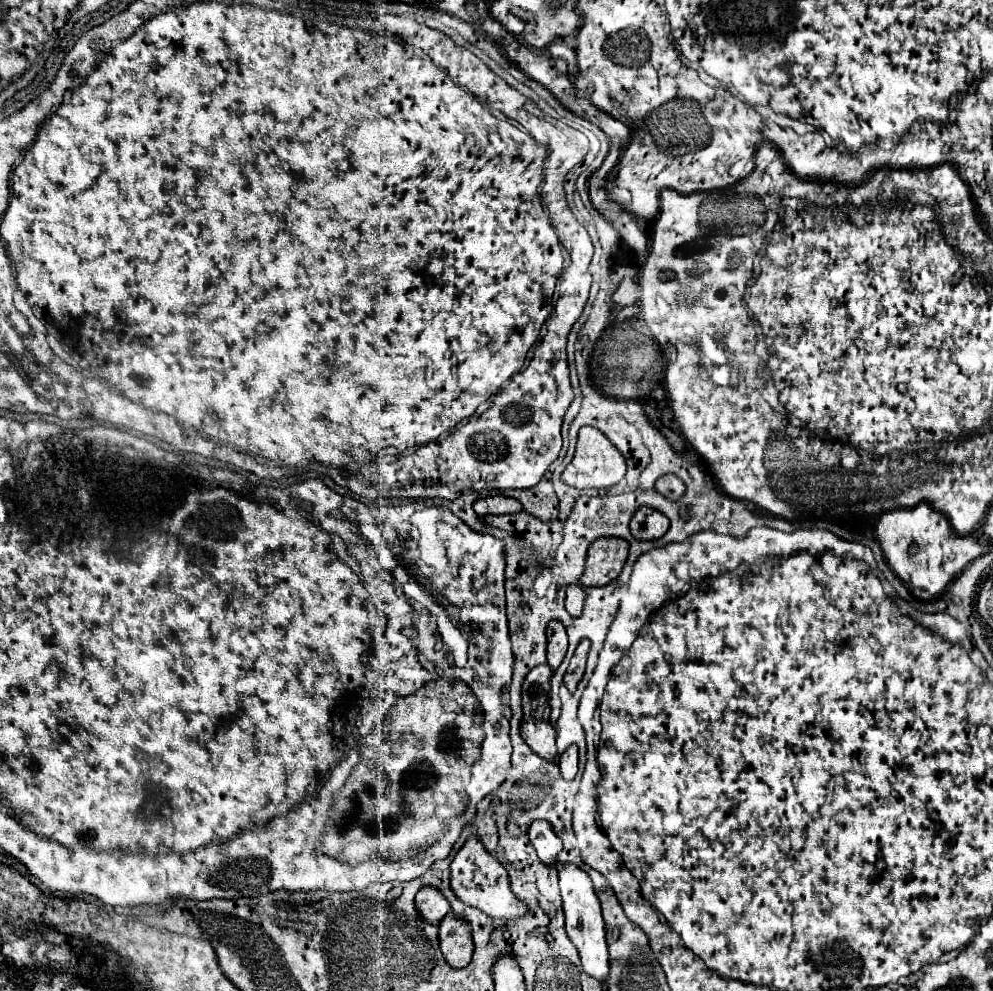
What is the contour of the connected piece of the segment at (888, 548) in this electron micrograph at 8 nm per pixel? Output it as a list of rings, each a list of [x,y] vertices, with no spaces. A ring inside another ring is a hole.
[[[919,503],[913,509],[885,511],[877,523],[877,539],[889,567],[897,573],[905,587],[923,601],[931,601],[943,595],[949,583],[955,579],[957,571],[963,571],[963,567],[955,565],[957,551],[951,549],[949,537],[943,549],[941,513],[933,511],[933,507],[927,503]]]

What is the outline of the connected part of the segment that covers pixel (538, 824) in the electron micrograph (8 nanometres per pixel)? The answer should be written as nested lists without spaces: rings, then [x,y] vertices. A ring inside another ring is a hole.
[[[537,819],[529,825],[527,835],[529,835],[529,841],[533,843],[537,855],[541,857],[541,861],[545,861],[547,865],[555,863],[555,857],[561,851],[561,839],[555,835],[553,825],[549,821]]]

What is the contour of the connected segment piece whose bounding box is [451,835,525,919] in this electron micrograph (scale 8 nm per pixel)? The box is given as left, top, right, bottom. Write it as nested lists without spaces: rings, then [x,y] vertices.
[[[469,835],[465,845],[457,851],[451,863],[451,889],[463,903],[485,911],[493,919],[519,917],[525,911],[525,905],[521,905],[521,901],[517,901],[517,897],[513,897],[513,891],[509,889],[509,877],[505,867],[487,853],[479,835]]]

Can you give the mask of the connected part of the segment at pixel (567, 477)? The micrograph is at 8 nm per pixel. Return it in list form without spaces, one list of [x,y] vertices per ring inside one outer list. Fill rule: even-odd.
[[[581,427],[579,429],[579,439],[577,439],[577,449],[573,461],[567,465],[563,471],[561,479],[567,485],[573,485],[577,489],[585,487],[605,487],[605,485],[615,485],[623,475],[625,475],[625,457],[621,457],[619,449],[613,447],[613,443],[595,427]]]

